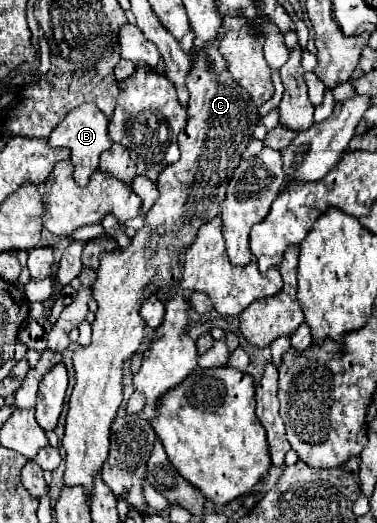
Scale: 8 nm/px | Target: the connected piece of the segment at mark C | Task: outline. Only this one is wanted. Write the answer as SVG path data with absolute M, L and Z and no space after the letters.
M222 28L220 36L196 54L196 62L192 60L192 70L188 74L188 124L178 134L182 156L160 174L160 198L146 214L144 228L136 232L128 248L106 252L100 258L98 278L92 286L94 300L98 302L96 322L92 324L92 342L88 346L78 346L72 354L76 386L70 396L62 440L66 452L64 486L82 486L88 500L92 498L94 478L102 472L102 466L108 460L110 426L122 404L124 362L140 350L144 338L146 326L138 314L142 300L180 280L178 252L188 248L194 242L198 228L218 214L232 172L250 142L250 126L260 120L258 108L252 106L248 94L244 94L234 82L218 52L218 44L228 30L232 28Z

